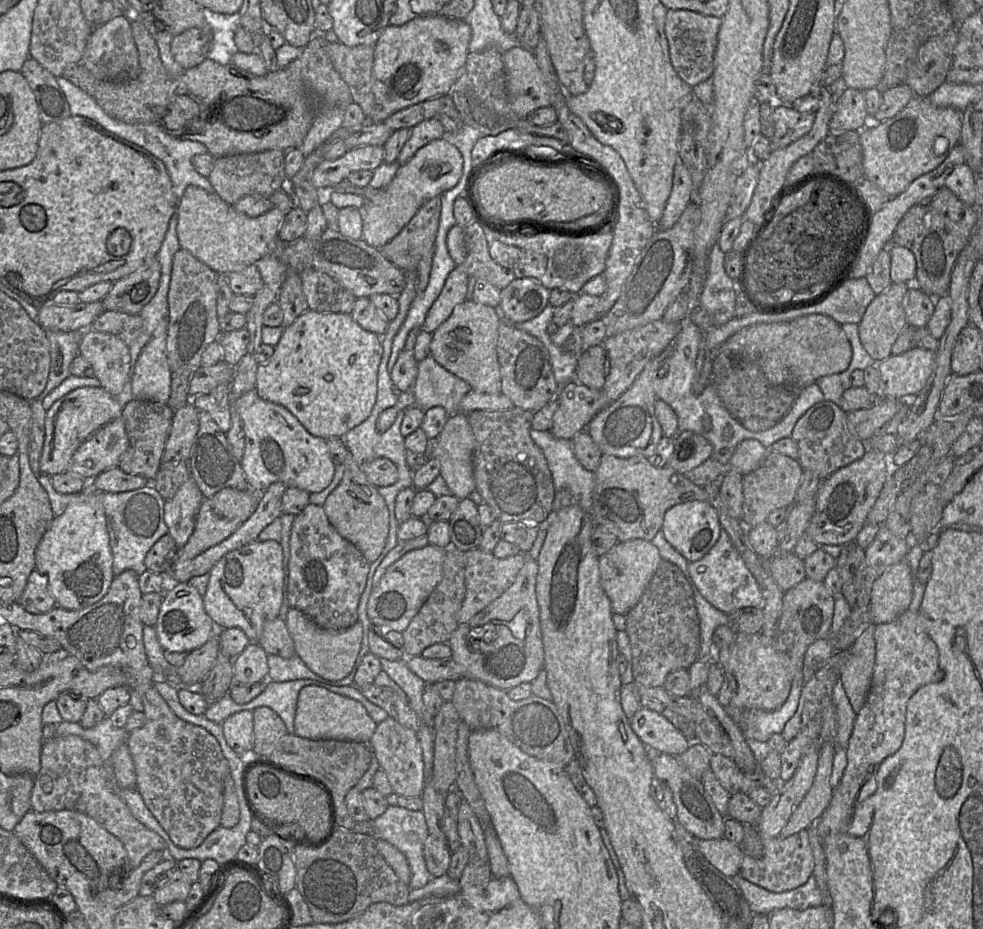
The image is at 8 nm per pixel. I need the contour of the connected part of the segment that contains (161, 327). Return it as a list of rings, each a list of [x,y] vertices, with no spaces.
[[[168,316],[160,321],[152,338],[142,348],[131,378],[132,398],[168,404],[171,393],[171,371],[166,358]]]

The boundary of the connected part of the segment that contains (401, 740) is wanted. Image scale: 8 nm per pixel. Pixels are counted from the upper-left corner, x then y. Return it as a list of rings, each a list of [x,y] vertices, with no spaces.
[[[388,716],[376,724],[376,730],[368,744],[377,758],[380,769],[386,774],[393,793],[404,797],[421,797],[425,786],[425,770],[423,751],[416,732]]]

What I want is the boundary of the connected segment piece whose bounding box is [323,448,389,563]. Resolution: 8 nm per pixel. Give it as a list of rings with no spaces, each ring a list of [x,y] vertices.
[[[348,448],[343,464],[344,476],[326,499],[323,508],[330,524],[339,535],[352,543],[372,563],[380,556],[387,542],[389,510],[377,487],[367,480]]]

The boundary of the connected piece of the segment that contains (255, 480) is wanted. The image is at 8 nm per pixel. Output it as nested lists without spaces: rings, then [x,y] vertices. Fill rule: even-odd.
[[[256,389],[240,396],[234,405],[243,422],[245,450],[240,463],[250,488],[264,492],[272,483],[282,482],[287,487],[296,487],[312,494],[321,492],[330,485],[336,465],[330,457],[326,439],[310,434],[287,408],[262,399]]]

